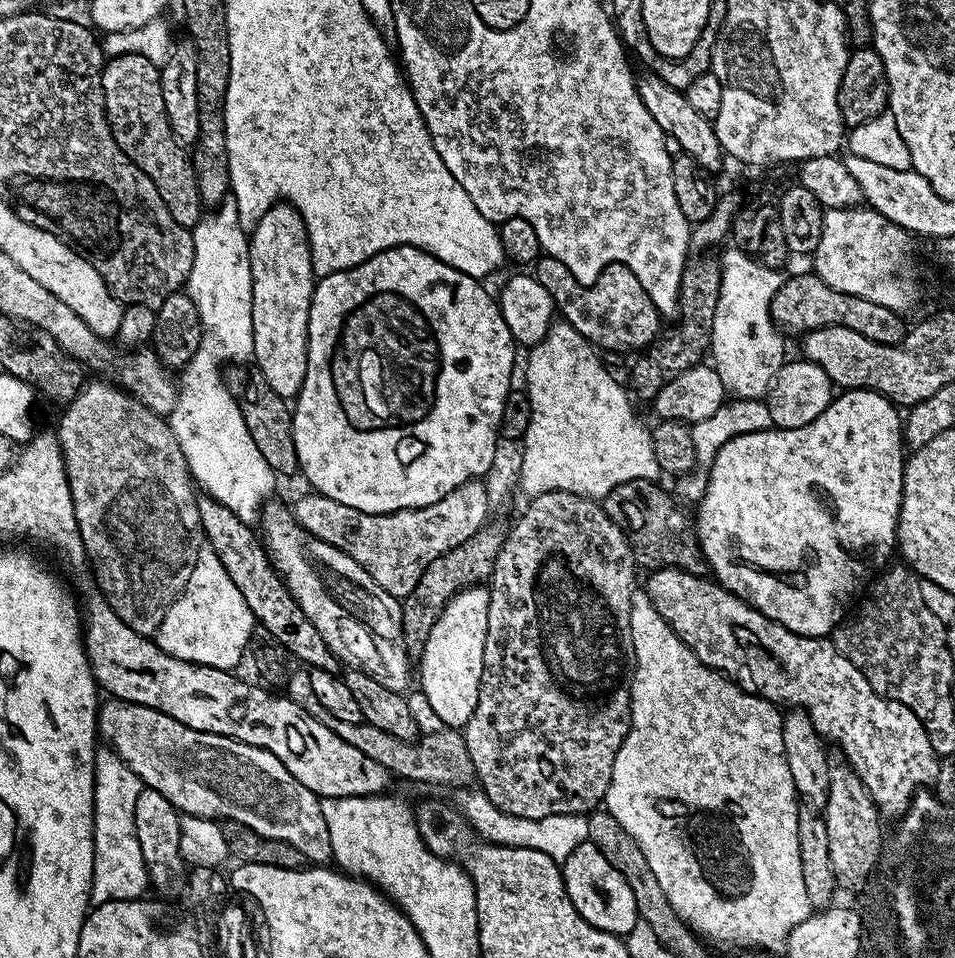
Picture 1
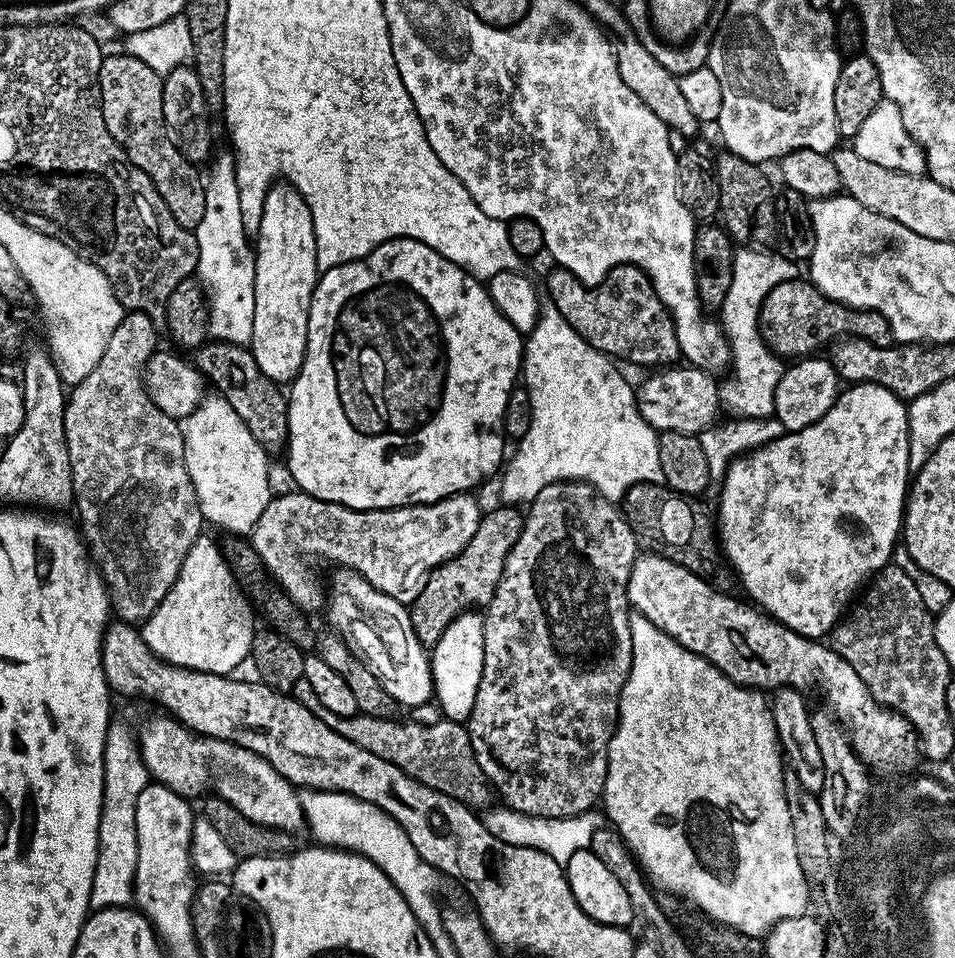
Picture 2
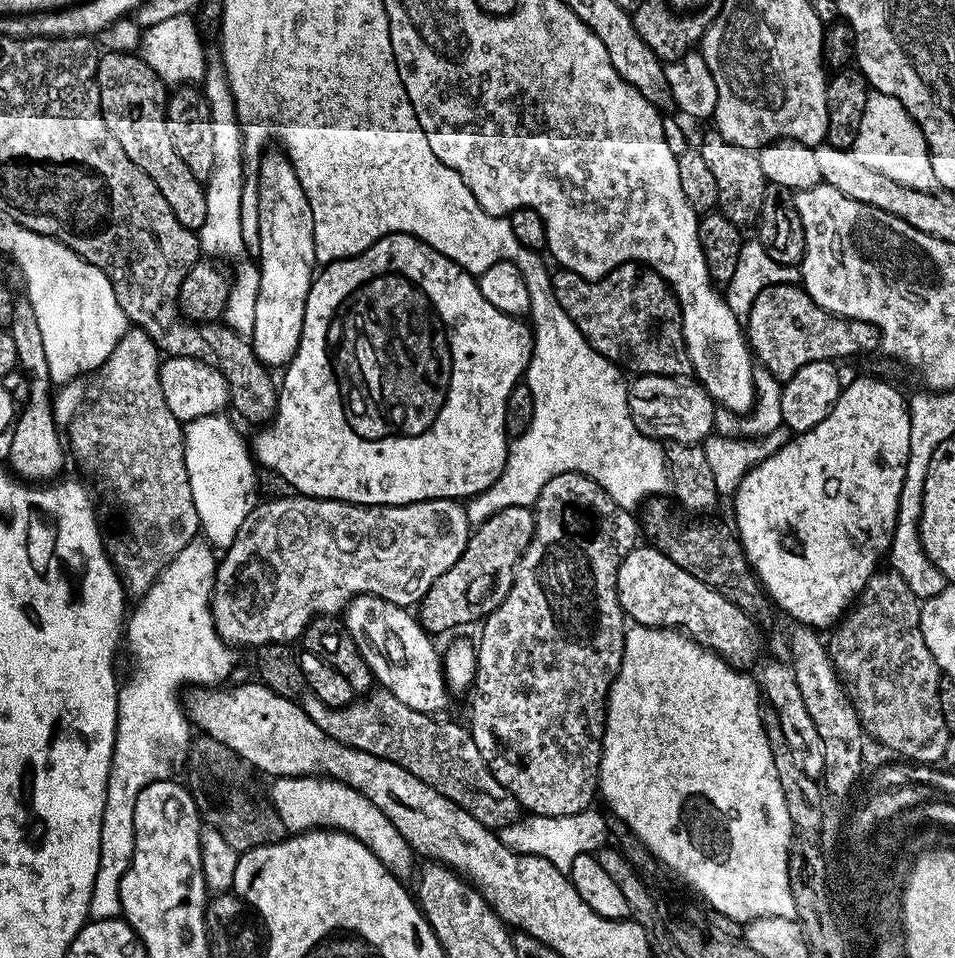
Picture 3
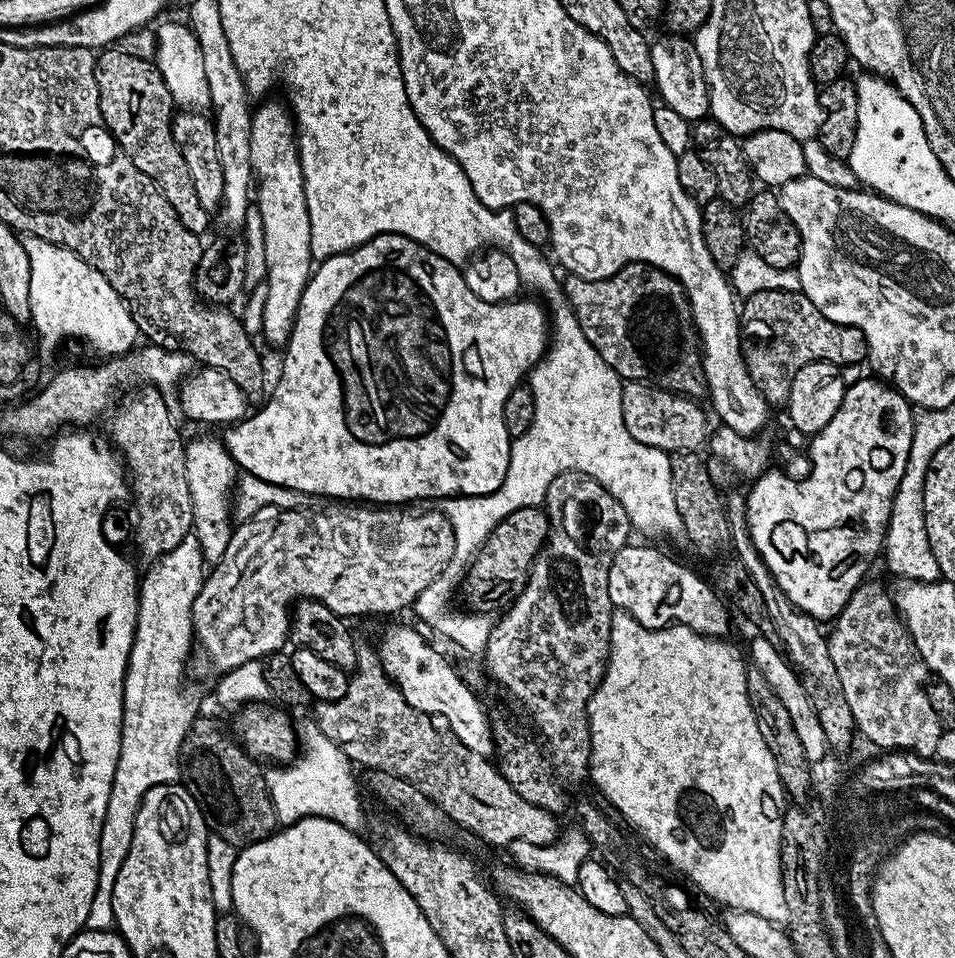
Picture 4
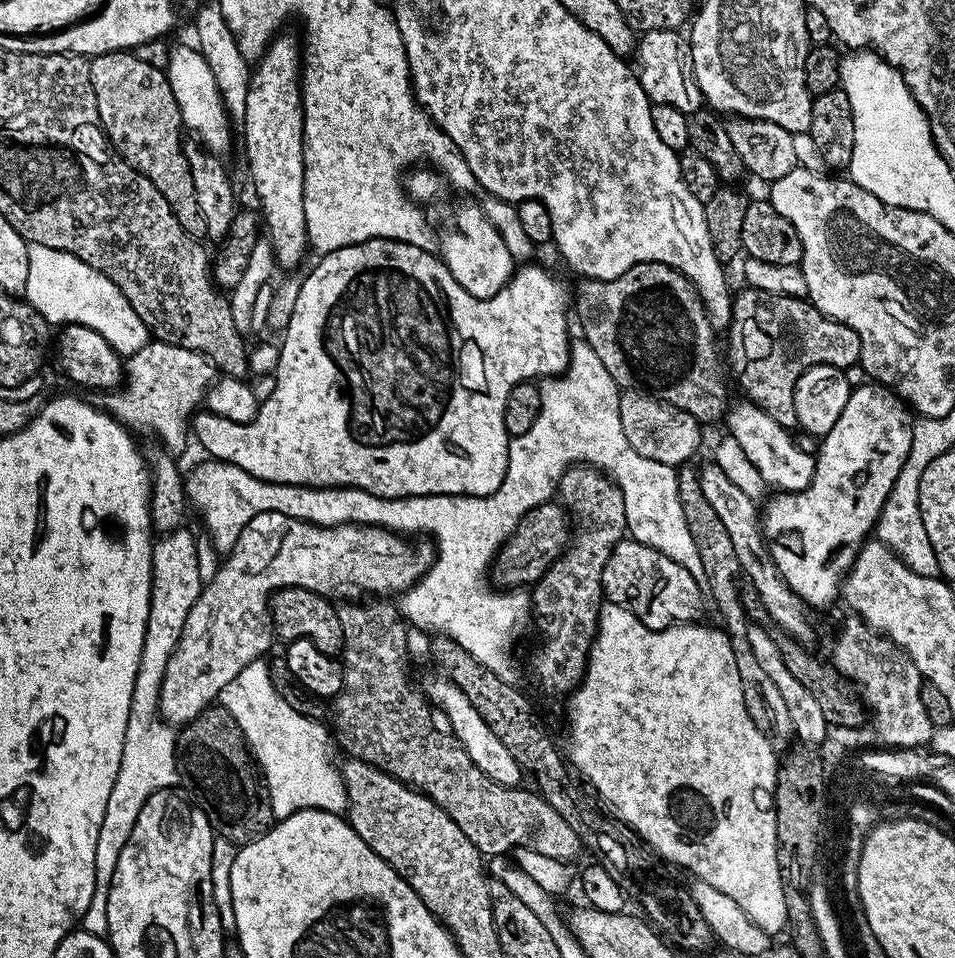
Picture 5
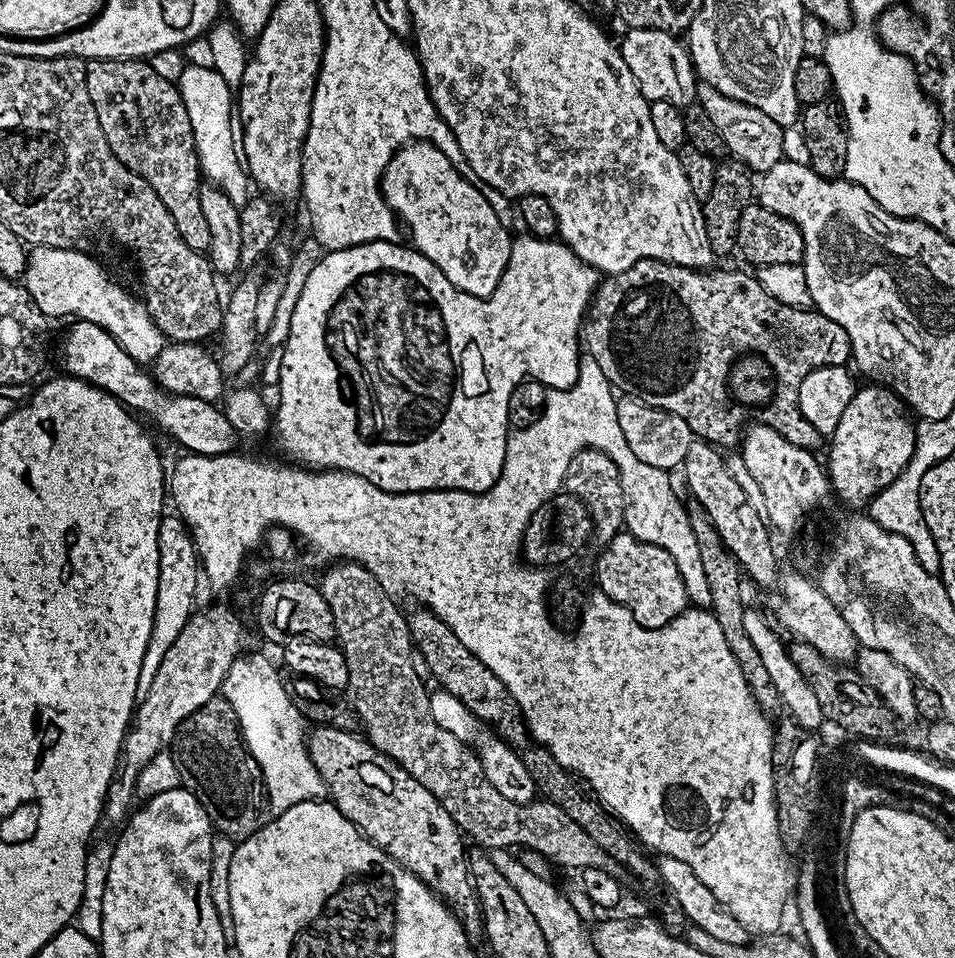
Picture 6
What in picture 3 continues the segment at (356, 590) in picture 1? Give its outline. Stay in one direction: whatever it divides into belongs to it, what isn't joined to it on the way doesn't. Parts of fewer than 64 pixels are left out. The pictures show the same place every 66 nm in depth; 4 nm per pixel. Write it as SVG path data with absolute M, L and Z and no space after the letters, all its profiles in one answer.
M355 596L348 601L342 619L362 658L370 666L375 683L383 691L394 694L398 702L406 702L410 710L440 714L448 704L444 697L446 685L442 656L432 645L433 637L424 631L419 619L409 609L377 596Z

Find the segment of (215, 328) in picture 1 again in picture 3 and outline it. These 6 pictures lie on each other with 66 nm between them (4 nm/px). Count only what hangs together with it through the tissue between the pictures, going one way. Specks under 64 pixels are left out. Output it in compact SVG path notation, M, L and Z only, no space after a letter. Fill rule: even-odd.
M209 55L204 61L202 91L210 106L210 127L214 133L214 170L210 170L210 178L204 184L206 222L202 222L198 233L200 250L201 253L207 254L217 261L233 260L236 263L236 273L231 273L230 276L232 289L226 298L222 320L240 336L251 337L254 330L254 305L258 303L260 269L255 259L244 260L245 213L242 211L242 190L246 175L246 169L244 169L246 149L244 135L240 129L238 114L234 106L234 94L230 90L224 62L219 55ZM217 414L203 416L187 421L184 429L184 457L186 458L186 474L190 478L190 494L194 494L194 510L198 510L200 532L205 540L216 550L227 550L234 542L238 530L242 530L242 522L251 514L258 503L256 497L257 461L250 451L249 441L227 420L227 415Z

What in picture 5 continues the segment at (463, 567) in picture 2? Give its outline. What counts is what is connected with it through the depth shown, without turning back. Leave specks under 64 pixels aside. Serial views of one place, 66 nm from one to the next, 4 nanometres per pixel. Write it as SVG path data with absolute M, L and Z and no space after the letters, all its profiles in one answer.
M549 502L534 506L522 517L512 535L497 552L490 569L491 583L500 590L520 590L535 585L542 574L546 574L546 570L550 570L554 561L566 551L569 539L570 517L563 504Z

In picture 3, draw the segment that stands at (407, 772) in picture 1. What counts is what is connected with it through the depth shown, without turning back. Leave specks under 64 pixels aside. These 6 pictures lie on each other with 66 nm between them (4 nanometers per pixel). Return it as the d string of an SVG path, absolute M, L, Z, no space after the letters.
M383 690L369 691L367 694L353 699L352 703L344 708L326 706L326 702L322 702L322 698L311 694L300 696L298 703L304 713L330 738L334 738L354 750L366 750L366 754L386 758L405 768L410 774L414 774L422 782L426 782L426 786L434 786L434 790L438 790L438 794L450 798L458 806L462 806L462 810L474 814L474 818L478 818L478 822L482 822L488 828L493 830L505 828L508 824L515 823L521 815L520 804L508 793L506 786L502 786L502 782L498 782L498 778L494 778L494 774L490 774L482 754L478 754L478 746L474 746L471 731L465 725L463 728L460 724L443 724L435 715L410 710L410 706L406 706L406 702L398 702L398 698L394 698L394 694Z

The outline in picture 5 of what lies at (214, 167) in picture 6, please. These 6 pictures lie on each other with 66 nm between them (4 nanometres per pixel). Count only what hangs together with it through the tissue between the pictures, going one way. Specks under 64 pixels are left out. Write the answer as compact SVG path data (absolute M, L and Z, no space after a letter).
M195 46L173 47L169 54L166 75L170 82L170 90L174 94L174 102L178 102L183 127L208 151L215 156L223 157L224 152L228 152L232 148L234 128L228 119L228 111L224 108L222 94L218 94L218 82L215 81L214 73L210 71L210 65L206 63L206 58L202 58L199 48Z

